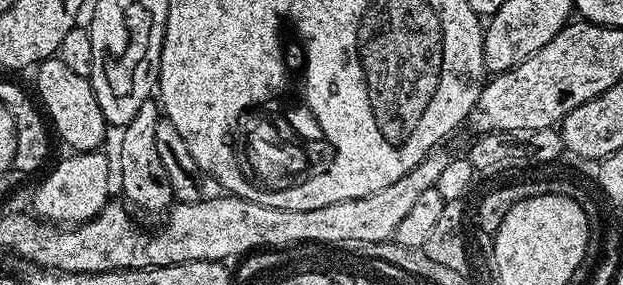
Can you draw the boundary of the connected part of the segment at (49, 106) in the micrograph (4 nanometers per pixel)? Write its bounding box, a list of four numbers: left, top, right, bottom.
[35,58,109,153]

